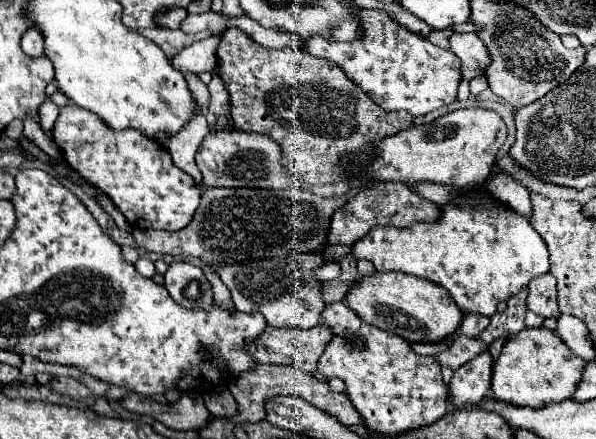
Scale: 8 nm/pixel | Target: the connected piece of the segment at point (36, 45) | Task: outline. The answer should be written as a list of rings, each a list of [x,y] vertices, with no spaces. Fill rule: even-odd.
[[[29,29],[21,39],[21,49],[29,57],[41,57],[43,55],[43,37],[39,31]]]

